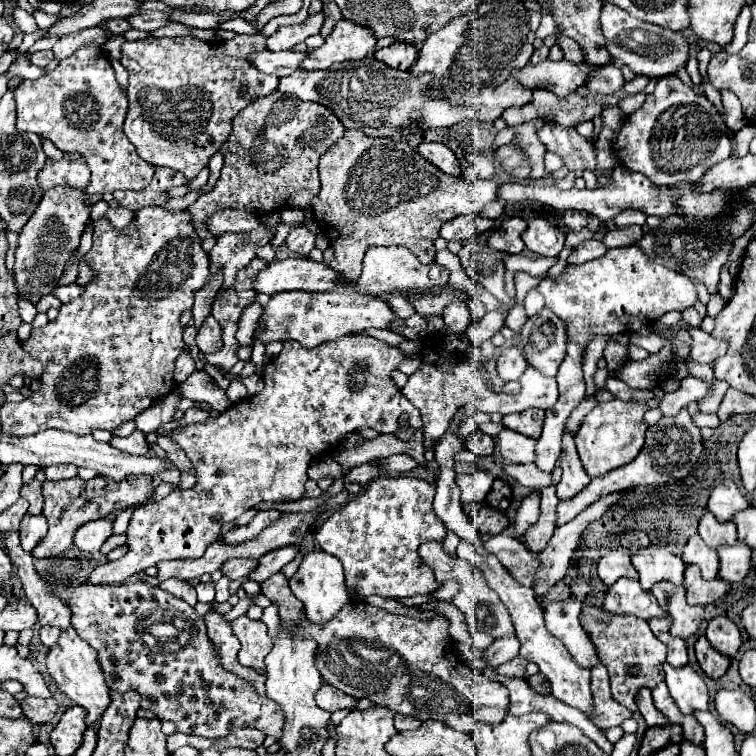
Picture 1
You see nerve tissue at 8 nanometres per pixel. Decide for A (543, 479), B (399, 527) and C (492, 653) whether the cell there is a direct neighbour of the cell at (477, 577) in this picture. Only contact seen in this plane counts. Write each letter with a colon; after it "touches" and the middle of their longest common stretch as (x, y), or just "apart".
A: apart
B: touches (428, 566)
C: touches (504, 635)

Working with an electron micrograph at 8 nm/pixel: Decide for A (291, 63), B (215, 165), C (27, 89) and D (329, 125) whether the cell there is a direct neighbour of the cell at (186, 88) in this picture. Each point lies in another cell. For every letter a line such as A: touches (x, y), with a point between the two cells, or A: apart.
A: touches (258, 67)
B: touches (211, 157)
C: touches (129, 139)
D: touches (240, 111)

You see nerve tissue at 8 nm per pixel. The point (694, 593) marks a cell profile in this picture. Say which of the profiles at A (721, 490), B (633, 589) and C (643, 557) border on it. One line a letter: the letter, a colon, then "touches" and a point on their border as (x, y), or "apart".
A: apart
B: apart
C: touches (684, 575)

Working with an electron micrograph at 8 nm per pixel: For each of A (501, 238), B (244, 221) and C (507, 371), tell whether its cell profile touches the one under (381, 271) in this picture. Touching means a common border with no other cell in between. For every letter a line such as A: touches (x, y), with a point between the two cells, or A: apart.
A: apart
B: apart
C: apart

